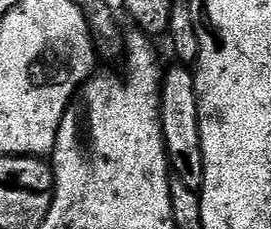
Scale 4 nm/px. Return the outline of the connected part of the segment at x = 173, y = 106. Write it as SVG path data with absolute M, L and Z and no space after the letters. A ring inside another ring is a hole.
M179 63L173 66L173 69L163 70L160 83L160 122L168 152L168 167L175 180L199 191L204 186L204 156L198 123L196 79L191 68Z

